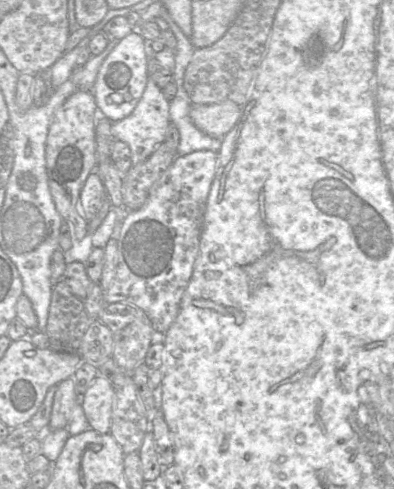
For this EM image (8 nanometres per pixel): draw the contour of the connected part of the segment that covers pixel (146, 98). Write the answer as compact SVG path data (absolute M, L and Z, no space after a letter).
M144 39L144 48L148 63L148 80L146 88L133 112L121 121L112 123L111 132L115 140L128 144L133 165L145 161L165 141L170 121L170 102L164 98L160 89L152 79L153 66L157 63L155 52L151 47L152 40Z

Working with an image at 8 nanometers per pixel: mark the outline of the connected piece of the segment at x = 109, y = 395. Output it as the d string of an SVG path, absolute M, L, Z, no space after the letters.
M98 374L83 394L82 406L90 429L101 434L110 433L113 399L113 384Z

